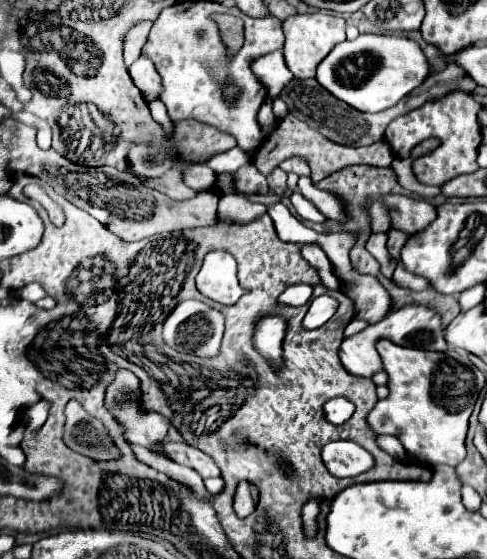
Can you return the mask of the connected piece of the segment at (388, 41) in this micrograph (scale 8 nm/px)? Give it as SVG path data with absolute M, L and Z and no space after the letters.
M360 34L356 40L344 40L340 42L318 66L316 72L316 80L320 82L320 86L324 86L332 96L336 96L338 100L346 102L348 106L360 110L360 112L382 112L390 106L394 106L400 98L404 98L406 94L410 94L414 88L418 88L430 74L432 66L428 64L424 52L420 50L420 46L404 36L384 36L384 34Z

